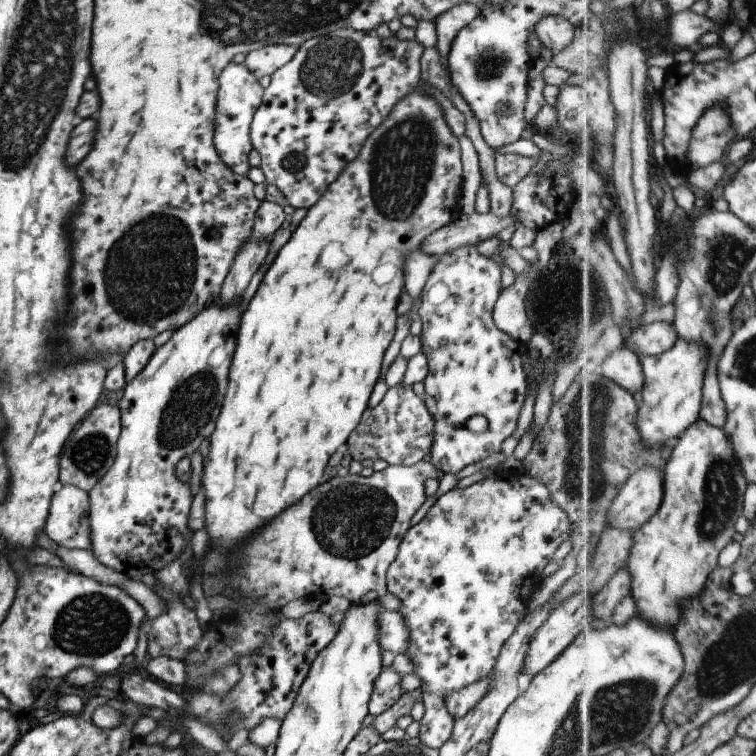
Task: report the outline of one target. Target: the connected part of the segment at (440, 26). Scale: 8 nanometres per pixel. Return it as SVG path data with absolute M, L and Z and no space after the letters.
M464 2L447 10L444 14L434 20L437 32L437 45L440 58L444 68L448 69L448 52L452 46L452 40L458 34L459 30L464 28L470 21L479 14L478 5Z

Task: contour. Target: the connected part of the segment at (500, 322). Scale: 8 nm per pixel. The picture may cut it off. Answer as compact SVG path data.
M526 274L516 276L512 285L501 290L492 312L496 328L523 344L531 339L535 331L528 322L524 309L524 298L530 284Z

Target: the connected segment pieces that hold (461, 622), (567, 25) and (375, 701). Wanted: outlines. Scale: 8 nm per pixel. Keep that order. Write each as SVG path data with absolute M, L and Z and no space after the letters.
M506 471L499 478L486 478L477 481L467 488L460 489L454 487L452 490L440 496L436 503L428 510L426 516L416 525L412 525L403 536L400 543L396 558L388 567L387 572L387 591L394 594L400 600L400 614L404 616L404 622L410 630L410 644L406 650L406 656L412 660L414 664L414 674L420 676L422 685L418 688L420 698L425 706L425 713L421 719L418 738L422 740L422 744L426 744L428 748L438 750L448 742L453 731L454 718L450 716L450 712L446 710L446 700L452 692L456 692L465 686L474 684L482 678L486 678L493 672L494 665L498 660L498 655L504 646L504 643L514 634L516 626L522 622L522 618L526 615L527 605L531 598L532 588L543 578L542 572L546 565L552 560L554 552L558 547L567 546L572 539L572 530L570 521L566 512L552 502L550 498L550 489L546 488L540 480L526 476L521 473L512 473Z
M544 16L536 24L535 32L541 44L555 55L570 47L574 36L574 23L561 16Z
M384 669L378 675L369 702L370 714L382 714L400 698L403 694L400 684L401 679L402 675L389 669Z

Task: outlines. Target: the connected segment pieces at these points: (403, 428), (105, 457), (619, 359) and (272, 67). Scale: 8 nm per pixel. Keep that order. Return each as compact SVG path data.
M402 382L389 388L378 405L366 408L348 440L348 451L354 461L385 460L390 466L409 467L428 457L433 442L434 417L424 400Z
M102 404L94 407L86 419L72 430L70 440L60 458L60 482L90 492L104 474L110 470L117 455L117 442L121 433L121 410L117 405Z
M626 346L602 361L600 371L634 394L646 390L644 364L638 354Z
M284 43L266 45L246 53L243 63L257 79L263 76L272 76L281 66L290 62L296 49L296 47Z

